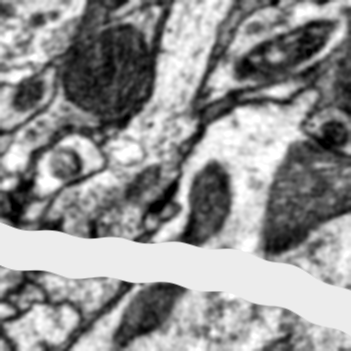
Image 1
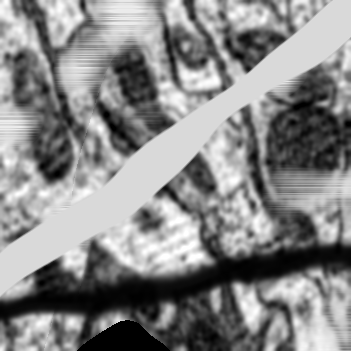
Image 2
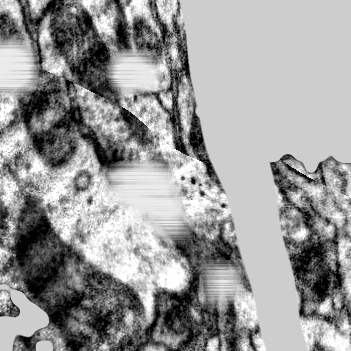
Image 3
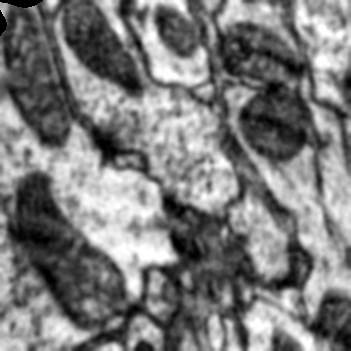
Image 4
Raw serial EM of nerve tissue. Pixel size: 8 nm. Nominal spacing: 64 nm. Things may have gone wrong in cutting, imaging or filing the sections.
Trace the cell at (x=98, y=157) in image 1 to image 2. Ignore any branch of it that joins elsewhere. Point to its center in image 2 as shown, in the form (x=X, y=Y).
(x=198, y=71)

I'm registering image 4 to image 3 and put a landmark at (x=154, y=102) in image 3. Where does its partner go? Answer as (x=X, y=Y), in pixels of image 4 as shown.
(x=193, y=97)

